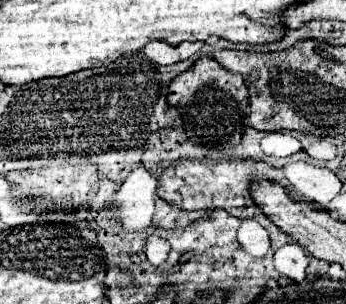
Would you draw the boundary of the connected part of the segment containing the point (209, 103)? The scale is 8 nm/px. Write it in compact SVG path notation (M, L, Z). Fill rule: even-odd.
M199 57L195 65L177 75L169 85L167 103L183 117L187 137L205 149L233 149L241 141L243 121L249 113L249 93L239 73L229 73L211 57Z

